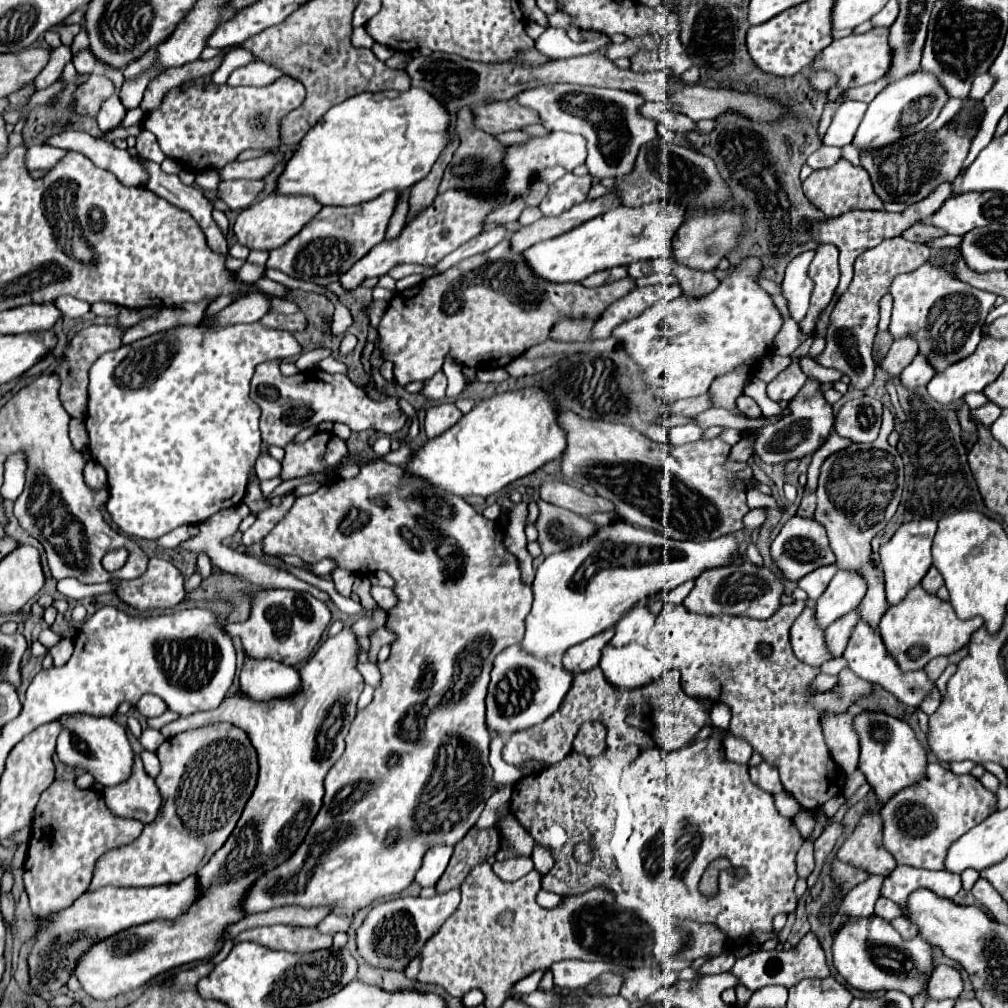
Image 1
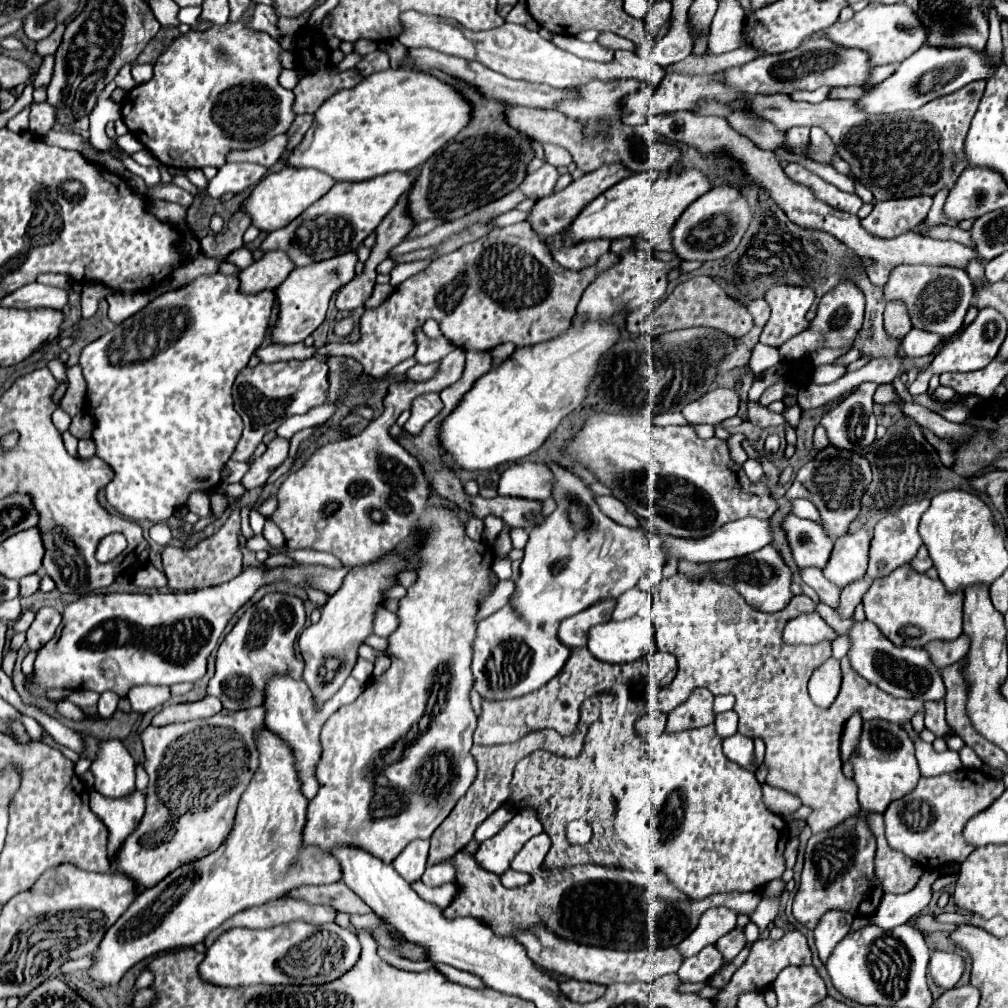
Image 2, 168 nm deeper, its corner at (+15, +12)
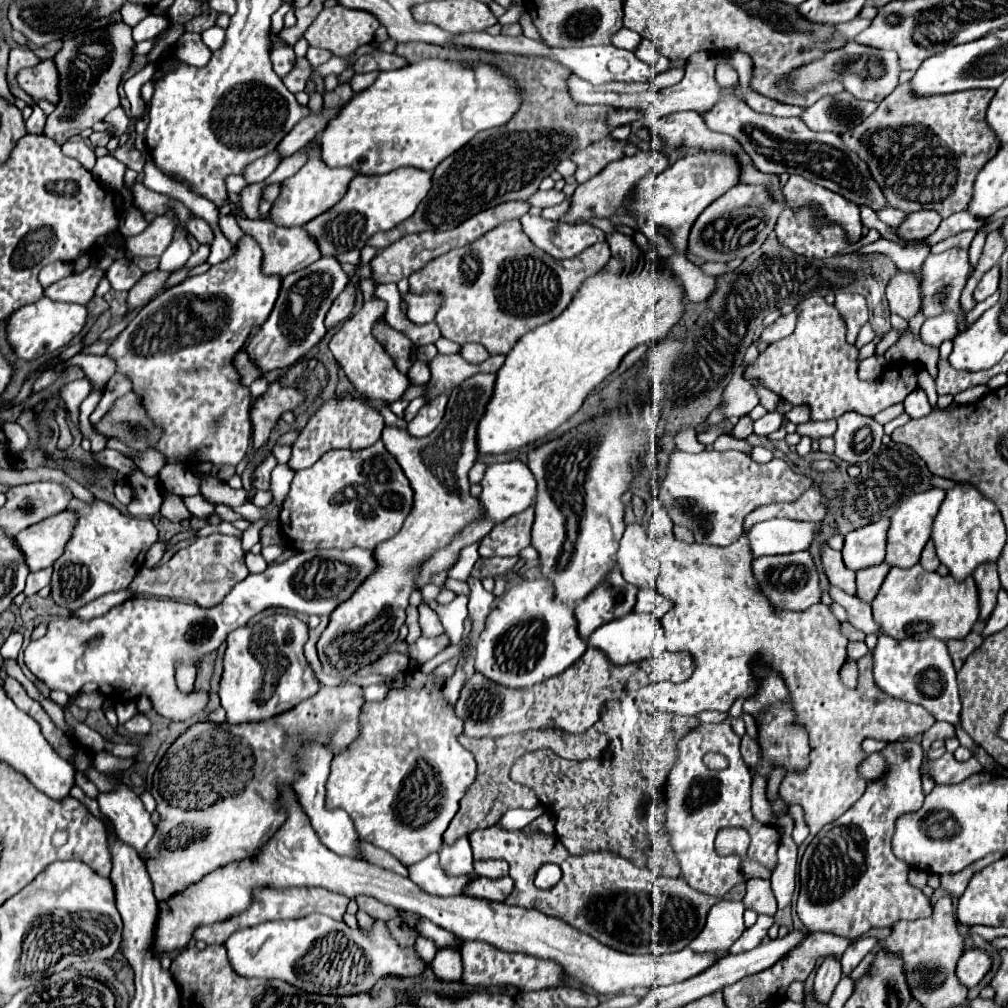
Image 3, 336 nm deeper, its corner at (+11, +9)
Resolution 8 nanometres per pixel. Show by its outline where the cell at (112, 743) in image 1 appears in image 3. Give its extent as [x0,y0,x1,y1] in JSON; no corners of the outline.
[98,781,156,861]

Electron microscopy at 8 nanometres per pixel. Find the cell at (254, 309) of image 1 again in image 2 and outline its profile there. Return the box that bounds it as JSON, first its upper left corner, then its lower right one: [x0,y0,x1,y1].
[240,252,294,294]

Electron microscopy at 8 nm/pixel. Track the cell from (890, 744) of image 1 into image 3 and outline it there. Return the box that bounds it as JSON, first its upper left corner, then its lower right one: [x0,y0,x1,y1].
[798,741,932,939]

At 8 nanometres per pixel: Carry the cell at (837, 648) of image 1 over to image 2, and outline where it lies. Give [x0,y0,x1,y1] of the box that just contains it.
[836,576,872,618]

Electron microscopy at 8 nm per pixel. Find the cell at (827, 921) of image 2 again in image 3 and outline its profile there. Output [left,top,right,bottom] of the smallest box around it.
[812,959,842,1005]

